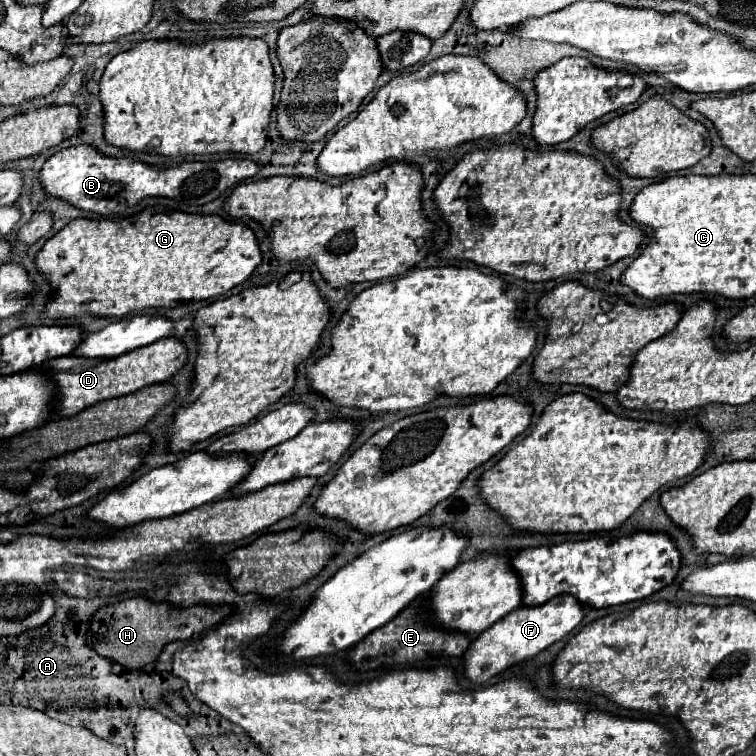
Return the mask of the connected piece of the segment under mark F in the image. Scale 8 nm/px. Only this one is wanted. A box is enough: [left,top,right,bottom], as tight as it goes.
[466,593,584,683]

